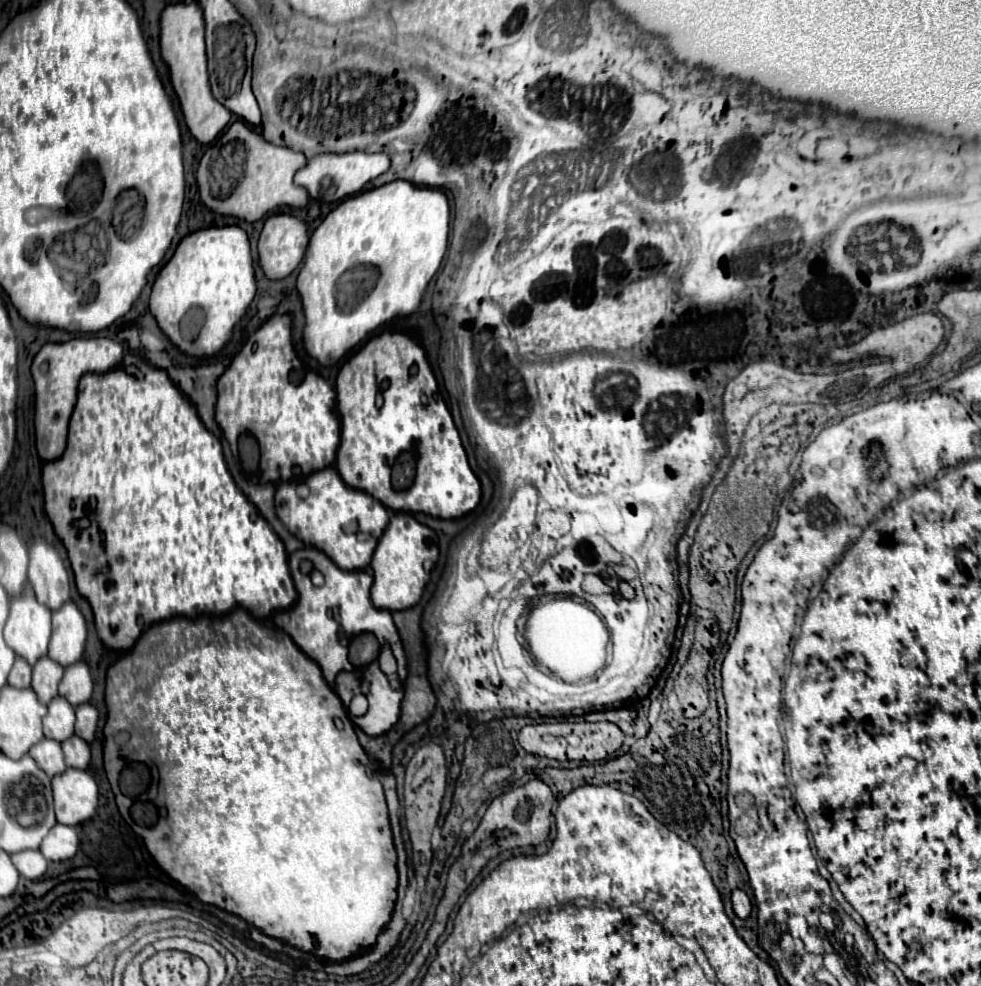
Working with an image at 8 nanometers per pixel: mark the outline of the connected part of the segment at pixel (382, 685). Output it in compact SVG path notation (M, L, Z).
M373 664L373 688L367 694L369 710L361 718L353 718L353 722L369 736L379 736L387 732L397 720L403 700L403 690L395 690L389 684L389 678L381 672L379 664Z

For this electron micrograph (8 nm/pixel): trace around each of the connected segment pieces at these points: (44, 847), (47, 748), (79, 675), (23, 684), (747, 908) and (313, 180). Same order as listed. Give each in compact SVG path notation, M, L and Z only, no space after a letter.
M55 824L47 836L41 842L41 852L47 860L51 862L59 862L59 860L67 860L73 858L75 852L79 848L79 838L73 826L65 826L65 824Z
M43 738L29 750L29 754L33 756L33 760L37 760L37 764L41 766L41 770L45 770L47 776L55 776L57 772L63 772L67 768L63 760L61 744L57 740Z
M83 660L71 664L65 668L65 674L59 682L59 694L69 700L69 704L77 706L83 702L89 702L93 692L93 680L89 674L89 668Z
M17 656L15 658L15 664L9 672L9 684L13 684L15 688L29 688L29 672L31 672L31 666L27 664L25 658Z
M735 890L733 896L731 896L731 900L733 900L733 910L735 910L735 914L737 914L739 918L747 918L749 912L751 912L751 900L749 900L749 896L747 896L743 890Z
M343 152L343 154L317 154L307 160L303 168L295 172L295 184L301 184L307 188L309 196L319 200L319 202L339 202L355 192L359 192L369 180L377 178L379 174L389 170L389 156L387 154L369 154L369 152Z

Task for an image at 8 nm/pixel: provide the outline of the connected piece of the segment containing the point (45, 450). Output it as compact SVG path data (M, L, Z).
M71 338L69 342L47 342L31 364L35 382L35 442L43 460L57 460L65 452L67 424L77 398L77 382L87 372L109 372L123 358L123 346L111 338Z

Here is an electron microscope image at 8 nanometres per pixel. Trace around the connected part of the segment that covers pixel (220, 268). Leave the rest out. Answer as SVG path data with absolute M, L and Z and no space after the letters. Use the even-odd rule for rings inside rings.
M211 226L195 230L177 244L171 260L155 276L149 298L149 310L157 318L159 328L169 336L171 342L175 342L189 356L203 356L219 352L227 344L233 326L243 318L253 296L255 296L255 274L249 238L245 230L239 226Z

